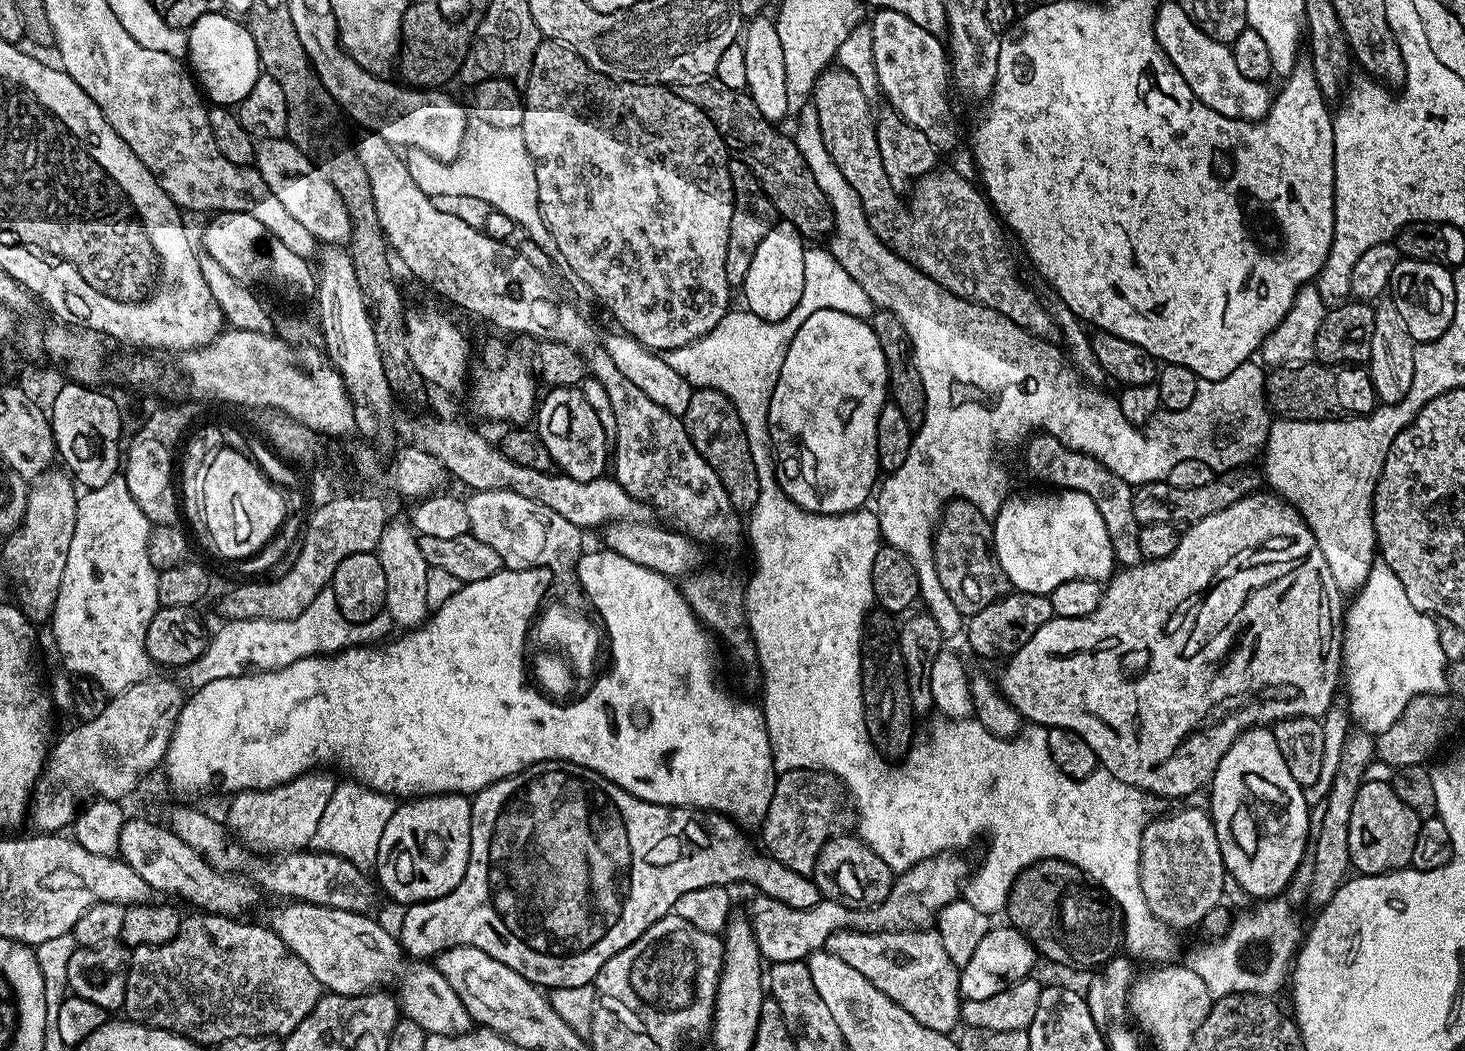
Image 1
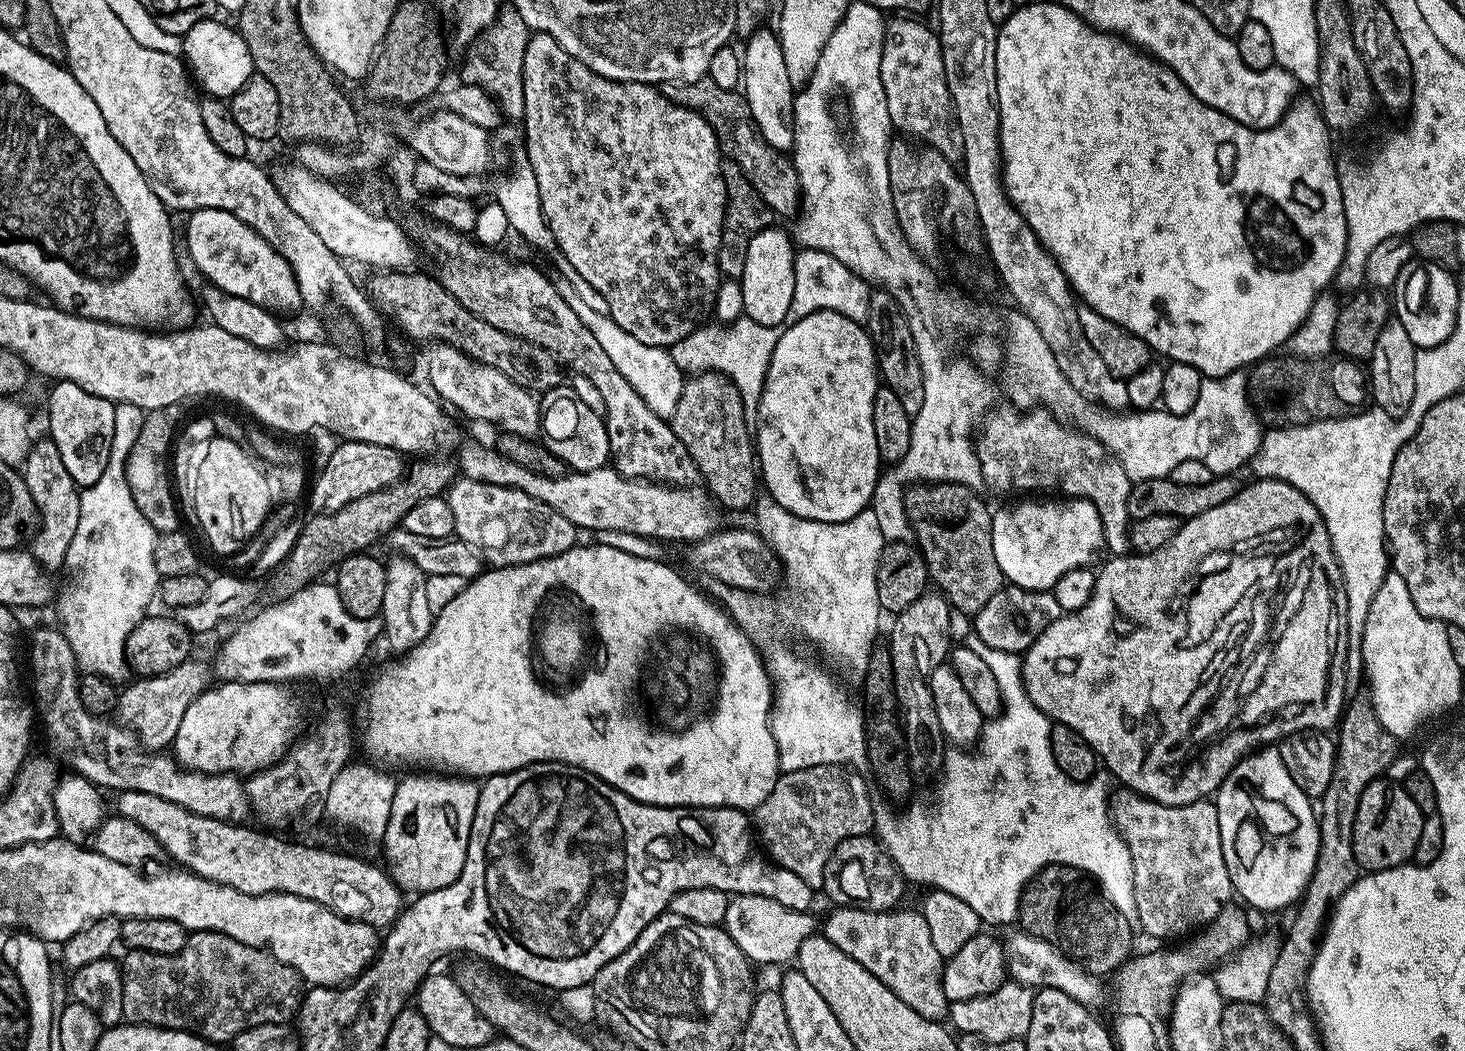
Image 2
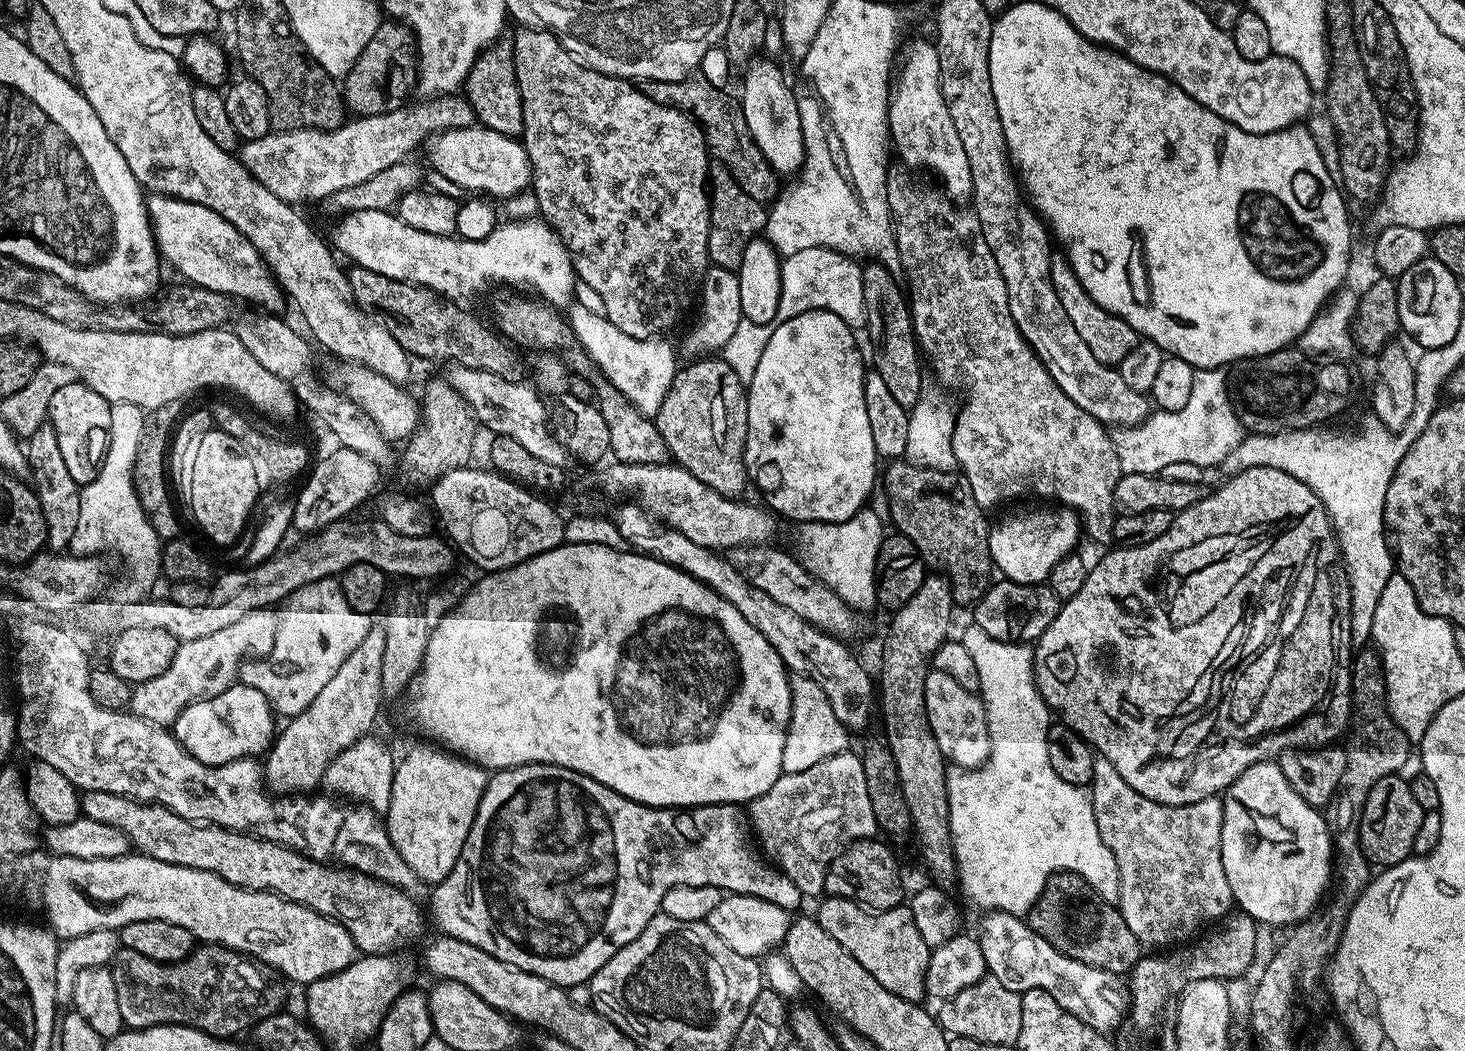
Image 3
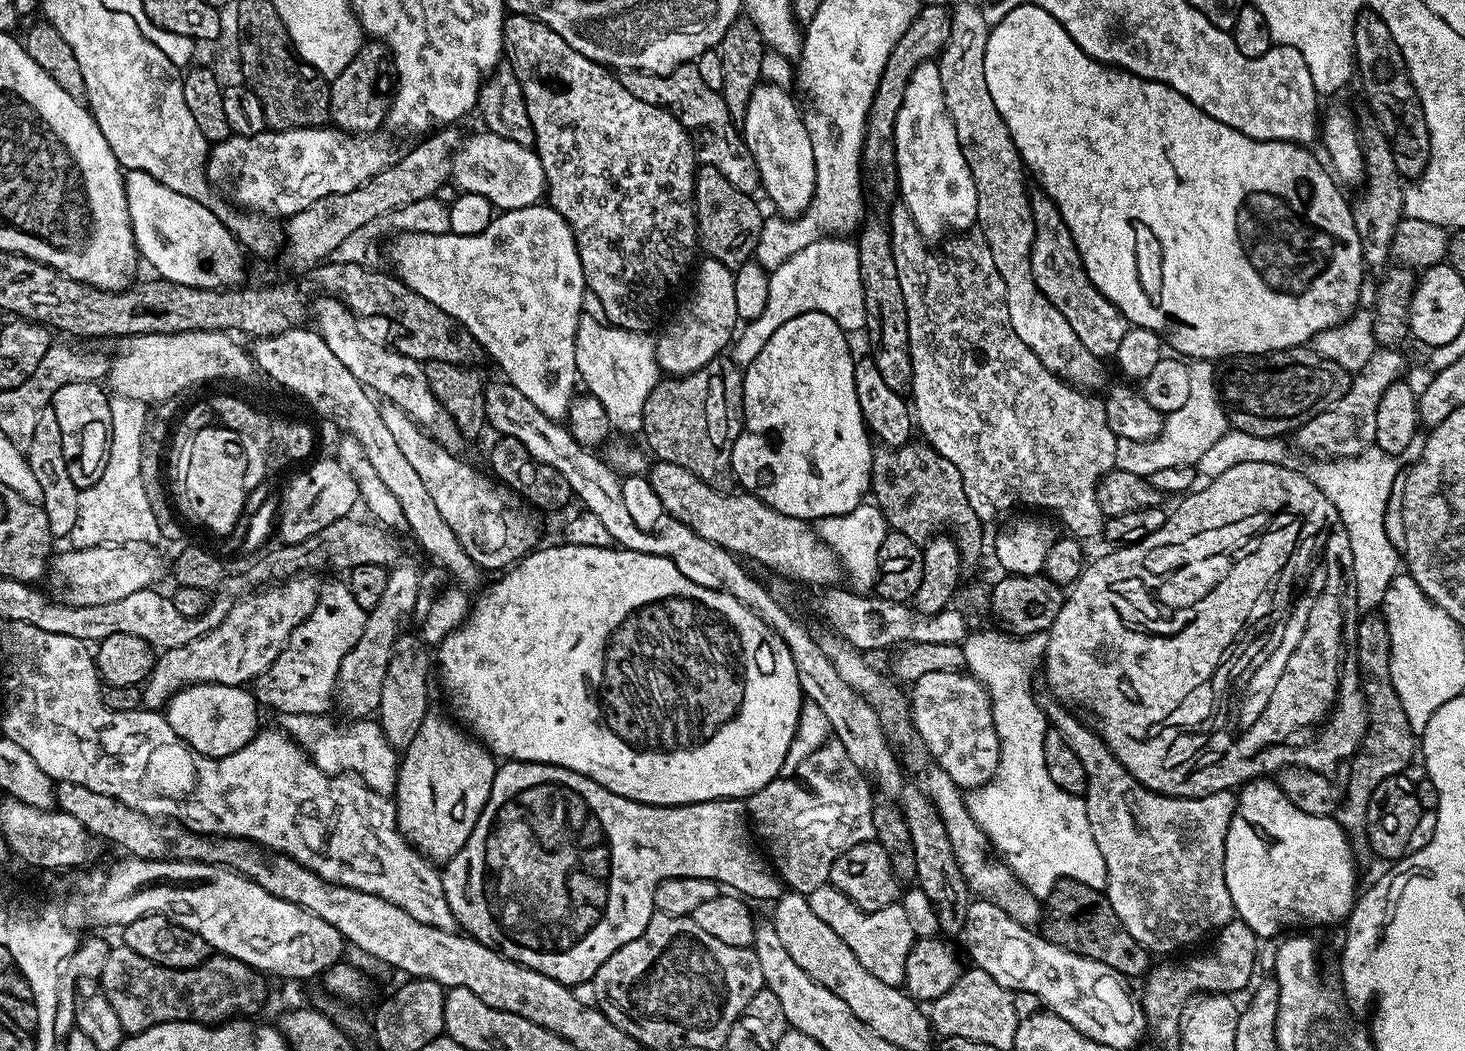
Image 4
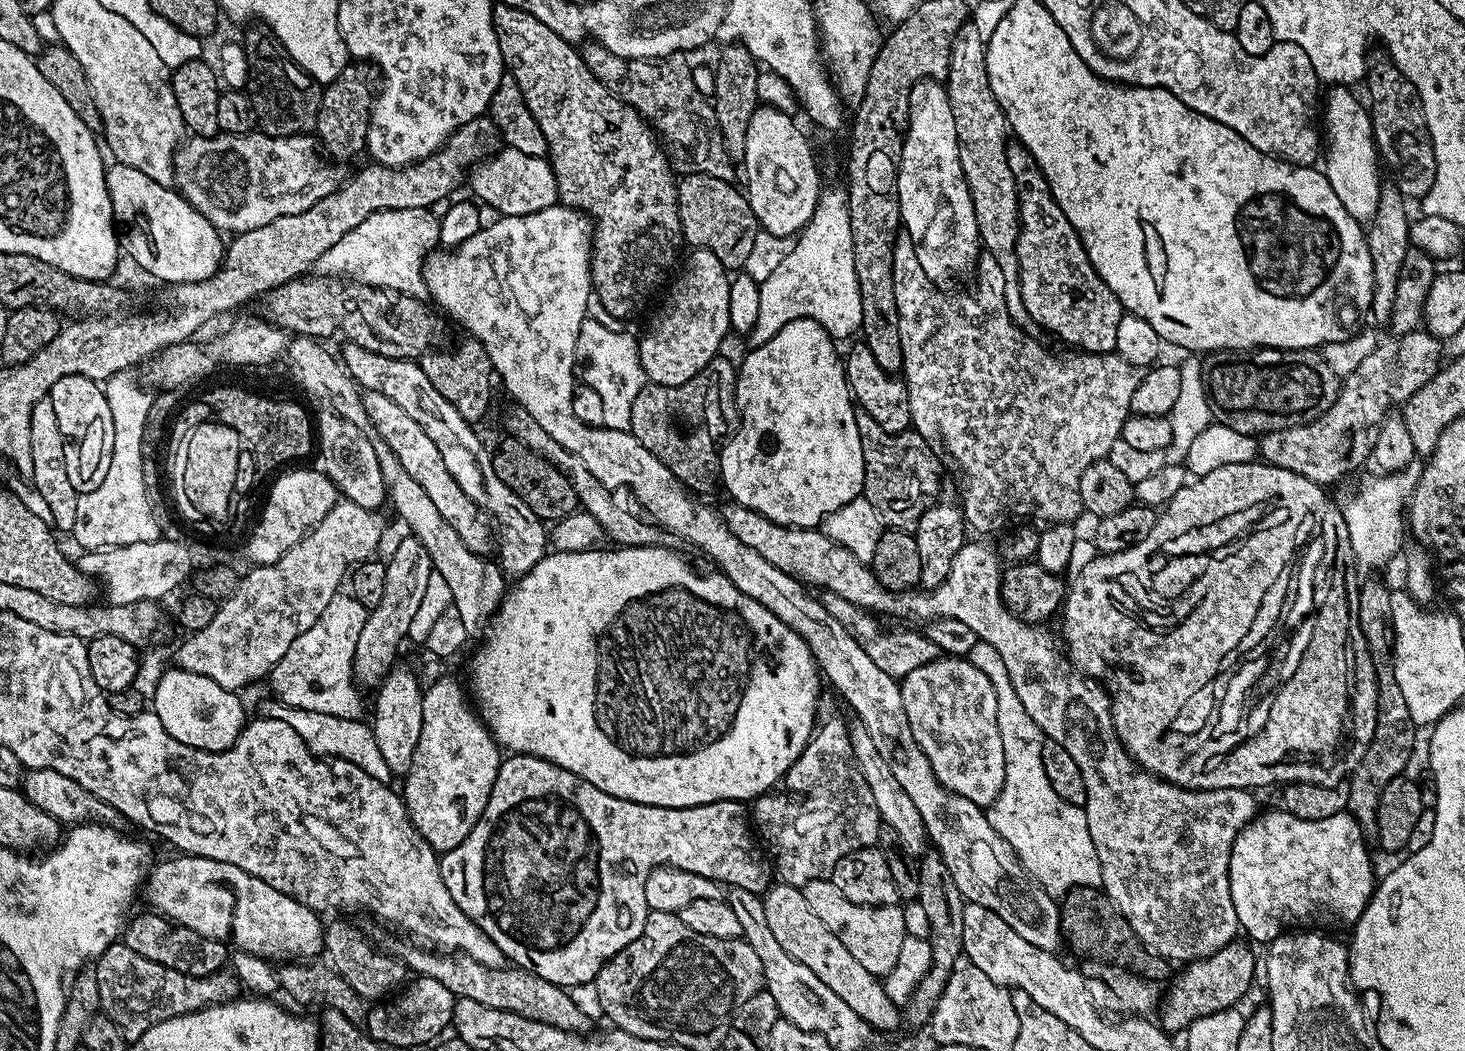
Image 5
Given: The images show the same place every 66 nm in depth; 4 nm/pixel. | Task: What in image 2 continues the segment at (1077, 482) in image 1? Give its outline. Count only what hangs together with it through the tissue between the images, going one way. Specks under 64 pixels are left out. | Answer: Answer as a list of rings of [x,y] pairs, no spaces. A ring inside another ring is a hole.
[[[1043,406],[1033,407],[1023,414],[1011,411],[993,411],[983,421],[980,437],[979,432],[975,437],[983,487],[993,488],[996,492],[1016,492],[1012,494],[1028,494],[1031,488],[1057,488],[1060,491],[1057,493],[1065,497],[1089,500],[1098,510],[1107,551],[1110,550],[1112,556],[1129,555],[1128,495],[1134,482],[1119,460],[1094,437],[1057,420]]]

